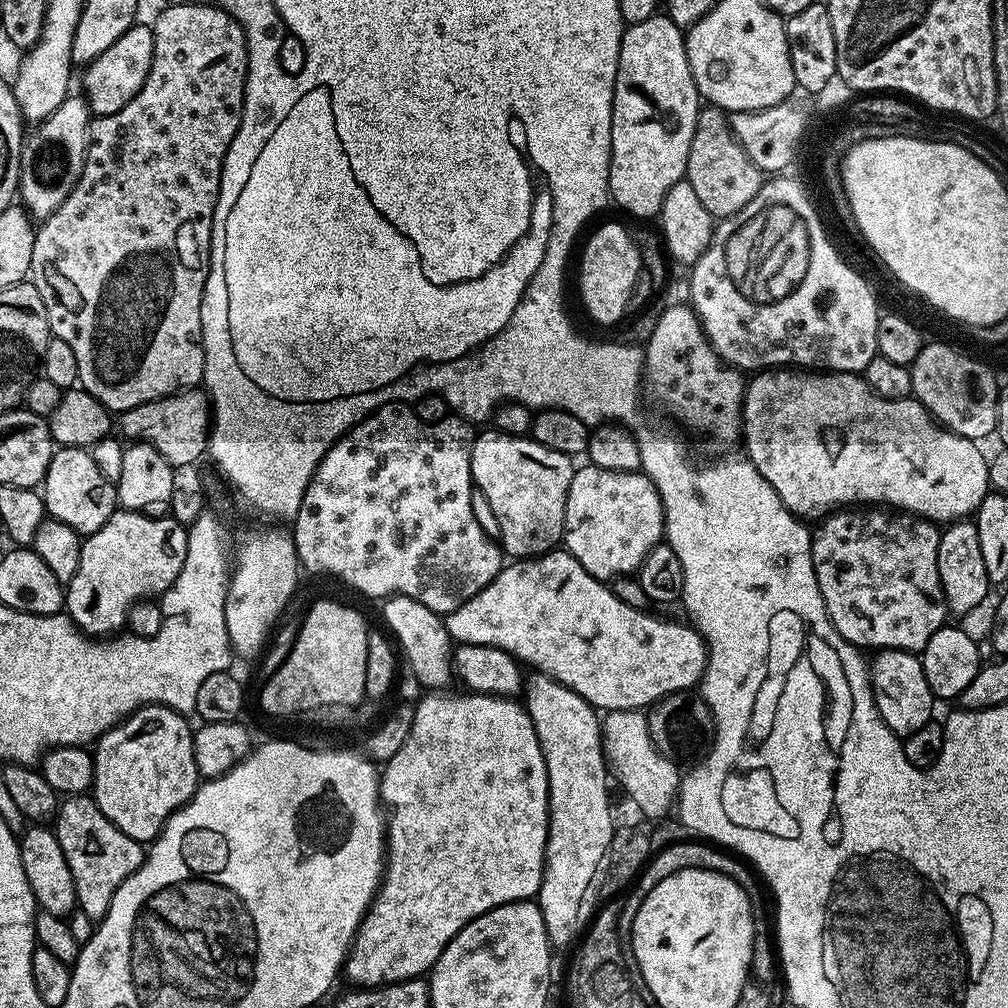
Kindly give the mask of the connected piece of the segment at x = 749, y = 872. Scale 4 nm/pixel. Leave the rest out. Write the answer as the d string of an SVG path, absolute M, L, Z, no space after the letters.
M696 838L688 839L692 840L680 840L677 844L662 849L661 852L659 849L644 865L640 875L636 877L631 885L630 891L623 897L624 905L620 916L620 942L625 946L632 943L632 919L634 914L638 914L638 906L642 906L646 894L650 894L650 890L654 890L654 886L658 886L658 882L662 882L662 878L670 878L670 874L678 874L678 870L697 868L698 870L714 870L718 874L726 874L730 878L740 881L748 897L752 899L753 909L760 910L760 907L763 906L765 889L762 887L757 873L743 859L737 858L711 843L701 842Z

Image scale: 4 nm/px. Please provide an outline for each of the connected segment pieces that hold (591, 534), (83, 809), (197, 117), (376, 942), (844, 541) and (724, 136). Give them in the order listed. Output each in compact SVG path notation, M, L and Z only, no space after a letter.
M585 463L583 467L577 467L572 474L566 498L562 544L589 574L601 582L611 582L617 576L635 573L653 546L664 540L664 507L654 482L650 482L650 478L643 471L615 472L595 468L589 463Z
M88 794L63 797L54 813L55 820L54 831L62 846L62 854L66 854L66 866L70 866L70 874L74 874L79 911L84 912L86 918L99 922L104 919L118 886L143 866L145 845L118 830Z
M172 4L169 8L164 8L156 16L156 21L151 21L150 27L154 34L154 58L150 62L150 74L146 74L146 82L142 82L142 90L138 90L138 94L134 94L134 98L130 98L130 102L126 102L126 106L122 106L122 110L118 110L118 114L106 114L105 116L95 117L88 126L88 153L86 154L86 162L82 174L78 178L78 182L74 186L74 190L70 190L70 194L66 198L66 202L62 202L62 206L58 206L58 210L54 210L54 214L43 217L42 223L36 228L36 237L34 238L34 250L32 251L32 271L30 273L30 282L38 290L38 294L42 294L42 306L46 306L46 318L48 319L49 333L55 339L66 342L66 346L70 346L70 350L74 350L74 358L78 362L78 381L79 387L91 394L94 398L98 398L98 402L102 402L104 407L113 414L119 414L130 410L134 406L142 406L146 402L154 402L161 400L167 396L173 396L175 392L192 390L203 381L204 378L204 343L202 342L202 298L204 297L204 287L206 286L206 278L208 277L208 268L212 265L212 219L214 218L214 210L218 202L218 194L220 193L220 179L222 178L222 170L224 169L224 159L230 150L230 142L234 138L234 134L238 134L238 126L242 118L242 110L244 109L244 87L246 86L246 70L248 69L248 51L246 50L246 38L244 31L234 17L223 8L212 4Z
M432 690L420 700L420 704L415 705L413 714L413 725L410 726L410 732L405 742L399 747L398 752L392 758L382 764L380 772L380 798L386 812L386 863L384 866L384 874L380 881L380 889L376 892L376 897L372 899L372 905L368 907L368 913L364 915L363 922L360 923L360 929L356 931L356 941L352 943L352 948L348 951L348 957L344 959L343 975L348 975L349 985L356 988L381 988L383 984L393 984L394 982L402 982L403 980L414 980L423 977L425 974L431 973L432 967L438 962L438 958L442 954L442 950L446 950L448 943L467 926L471 920L478 918L482 914L486 914L492 908L497 908L503 904L513 904L519 900L532 900L540 891L540 883L544 877L544 855L546 854L546 842L548 841L548 795L550 794L550 786L546 778L546 758L542 758L542 746L538 746L538 734L534 734L534 722L530 722L530 714L527 708L519 699L509 698L507 696L484 696L481 692L469 692L467 690L459 690L460 692L452 692L453 690Z
M852 506L847 510L837 510L823 517L819 524L820 529L815 529L812 532L812 561L814 562L818 590L822 594L822 602L826 606L826 614L830 618L834 630L838 630L838 634L842 634L842 638L846 638L846 642L855 644L861 650L893 648L917 654L923 652L926 642L930 642L930 638L937 630L945 627L947 620L944 619L949 619L950 616L938 574L938 546L940 545L941 529L933 521L925 520L922 516L914 516L910 512L899 510L885 510L880 506Z
M704 106L696 119L694 138L690 142L686 178L712 217L723 218L738 214L738 210L758 194L766 176L732 135L724 109Z

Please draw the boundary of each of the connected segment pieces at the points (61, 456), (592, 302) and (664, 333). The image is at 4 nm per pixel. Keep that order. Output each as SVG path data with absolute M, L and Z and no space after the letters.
M57 447L44 475L42 495L45 513L58 522L66 522L81 538L94 534L117 511L116 485L100 469L87 448Z
M604 224L588 241L584 244L584 253L580 256L580 300L584 303L584 308L588 311L588 316L596 324L616 324L624 316L624 311L629 311L632 302L632 291L636 285L636 279L640 277L641 274L640 266L640 252L636 249L636 242L631 231L627 232L620 224Z
M669 303L665 307L642 351L642 392L647 403L649 400L682 427L700 436L709 436L716 444L732 444L741 439L745 377L740 377L743 376L741 369L720 359L706 338L700 319L687 303Z

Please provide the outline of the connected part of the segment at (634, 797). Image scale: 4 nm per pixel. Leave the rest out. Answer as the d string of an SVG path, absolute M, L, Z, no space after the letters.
M639 709L614 711L602 722L605 759L611 769L619 773L619 780L635 806L648 818L664 817L678 800L682 779L679 765L664 756L653 744L649 734L647 715Z

